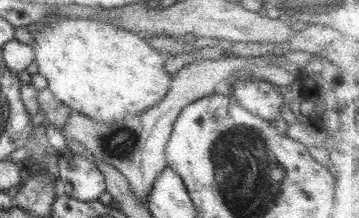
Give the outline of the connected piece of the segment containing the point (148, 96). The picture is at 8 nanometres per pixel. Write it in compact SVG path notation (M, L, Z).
M65 17L61 18L61 20L55 20L55 22L45 24L41 30L35 32L33 41L35 41L35 62L37 63L38 72L47 79L48 88L53 92L53 95L61 103L70 107L71 110L77 110L81 112L81 114L85 114L85 116L95 119L95 122L113 122L125 118L127 114L133 115L143 110L147 110L147 108L157 104L157 102L167 94L167 90L169 90L169 86L171 86L171 78L173 78L173 75L167 73L167 70L165 69L165 57L162 56L155 47L151 47L151 45L137 33L123 30L123 28L119 28L119 26L115 26L115 24L109 22L97 22L97 20L91 19L91 17Z

